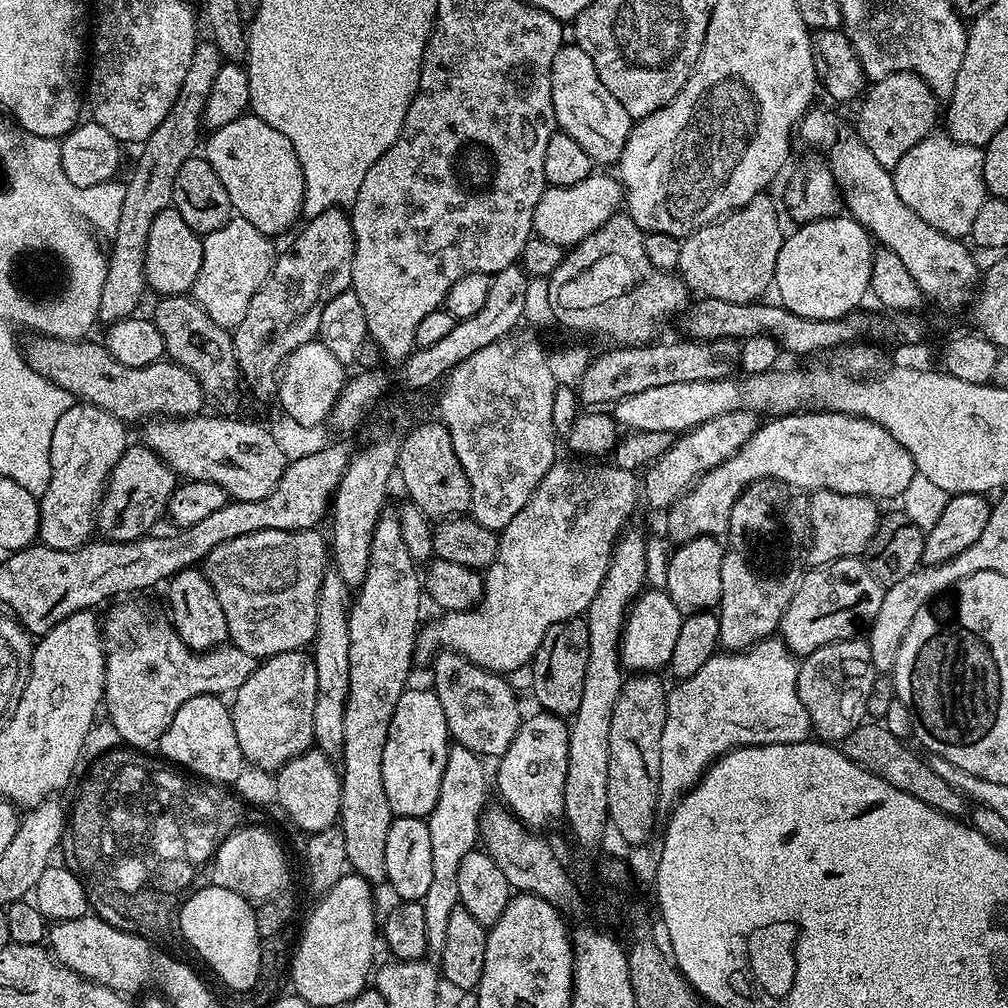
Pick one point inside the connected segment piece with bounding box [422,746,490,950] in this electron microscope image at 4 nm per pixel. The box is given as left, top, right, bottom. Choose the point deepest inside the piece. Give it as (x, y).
(454, 824)

